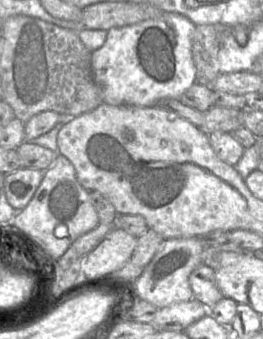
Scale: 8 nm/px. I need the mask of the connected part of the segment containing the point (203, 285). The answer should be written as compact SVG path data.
M202 263L190 274L189 283L193 291L193 298L204 304L208 309L207 315L211 315L213 306L224 297L216 283L216 270Z

